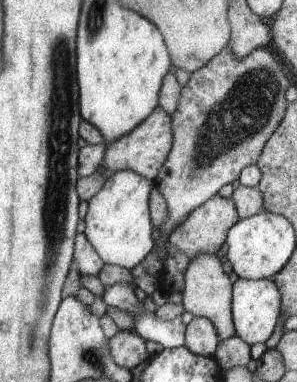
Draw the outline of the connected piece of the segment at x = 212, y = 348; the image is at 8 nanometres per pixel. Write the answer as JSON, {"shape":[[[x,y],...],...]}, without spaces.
{"shape":[[[194,316],[187,325],[184,334],[185,346],[196,355],[214,358],[217,345],[220,343],[219,332],[212,320],[202,316]]]}

